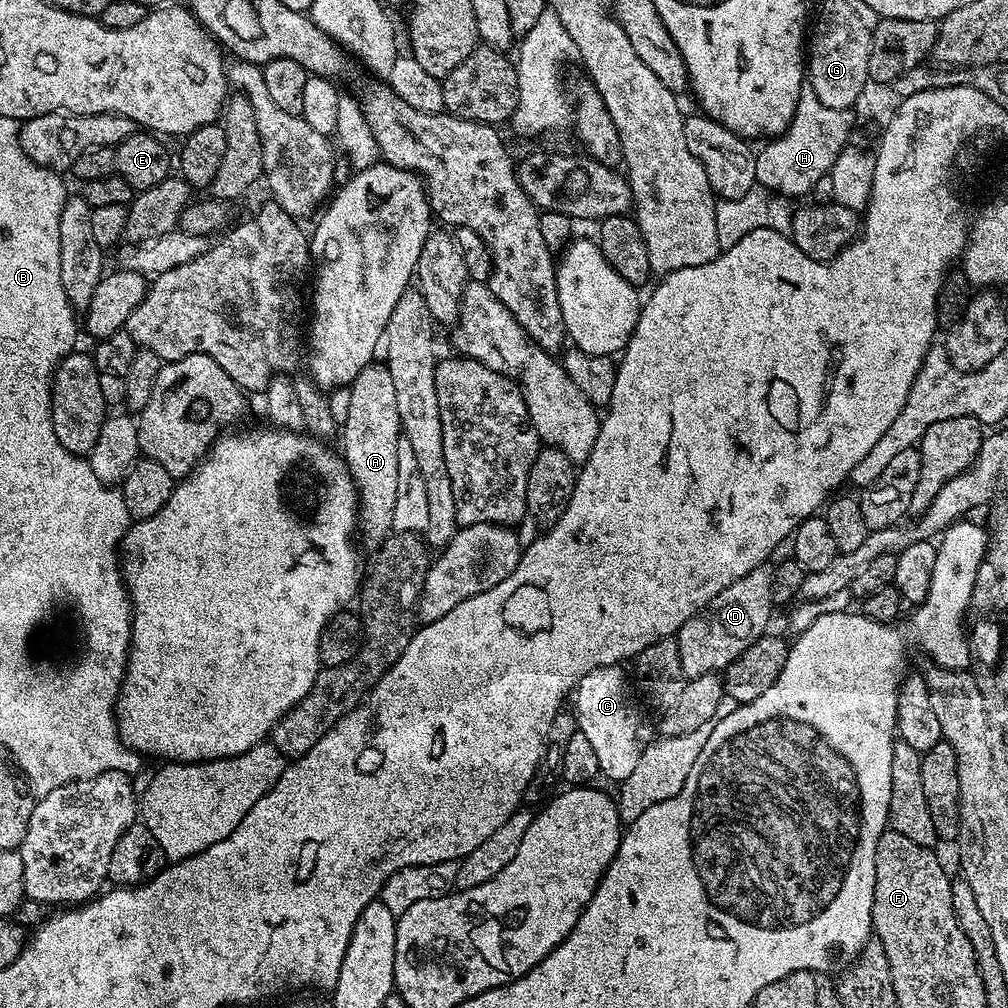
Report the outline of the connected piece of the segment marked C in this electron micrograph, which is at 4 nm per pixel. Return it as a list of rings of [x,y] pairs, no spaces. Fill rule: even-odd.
[[[619,664],[595,668],[590,670],[590,674],[586,674],[586,678],[580,680],[579,686],[574,690],[574,713],[579,731],[586,734],[590,746],[594,746],[601,773],[605,777],[608,775],[615,782],[630,777],[634,766],[654,736],[653,725],[652,728],[648,725],[643,710],[636,705],[637,697],[630,683],[629,673],[627,676],[624,670]]]

